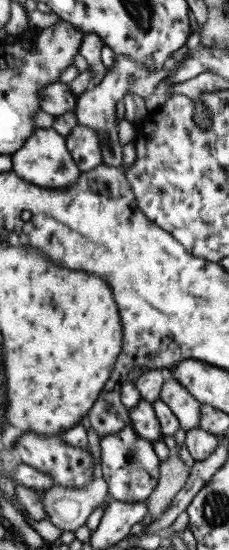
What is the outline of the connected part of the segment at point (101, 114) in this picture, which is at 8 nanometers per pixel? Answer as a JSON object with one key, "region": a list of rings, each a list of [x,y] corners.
{"region":[[[115,55],[115,64],[107,70],[97,86],[91,86],[79,94],[74,107],[76,122],[79,125],[90,127],[95,130],[99,138],[101,152],[101,164],[115,168],[122,167],[123,154],[120,152],[117,142],[117,120],[115,119],[115,105],[121,101],[127,93],[133,93],[143,99],[151,96],[155,85],[165,78],[167,71],[149,72],[141,64],[131,62],[127,56]]]}

